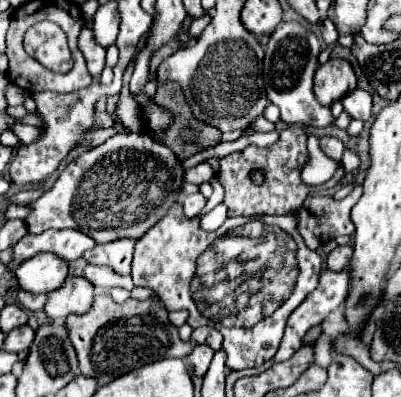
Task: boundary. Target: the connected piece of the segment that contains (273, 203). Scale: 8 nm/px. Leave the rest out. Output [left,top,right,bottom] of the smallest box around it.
[217,125,343,217]

